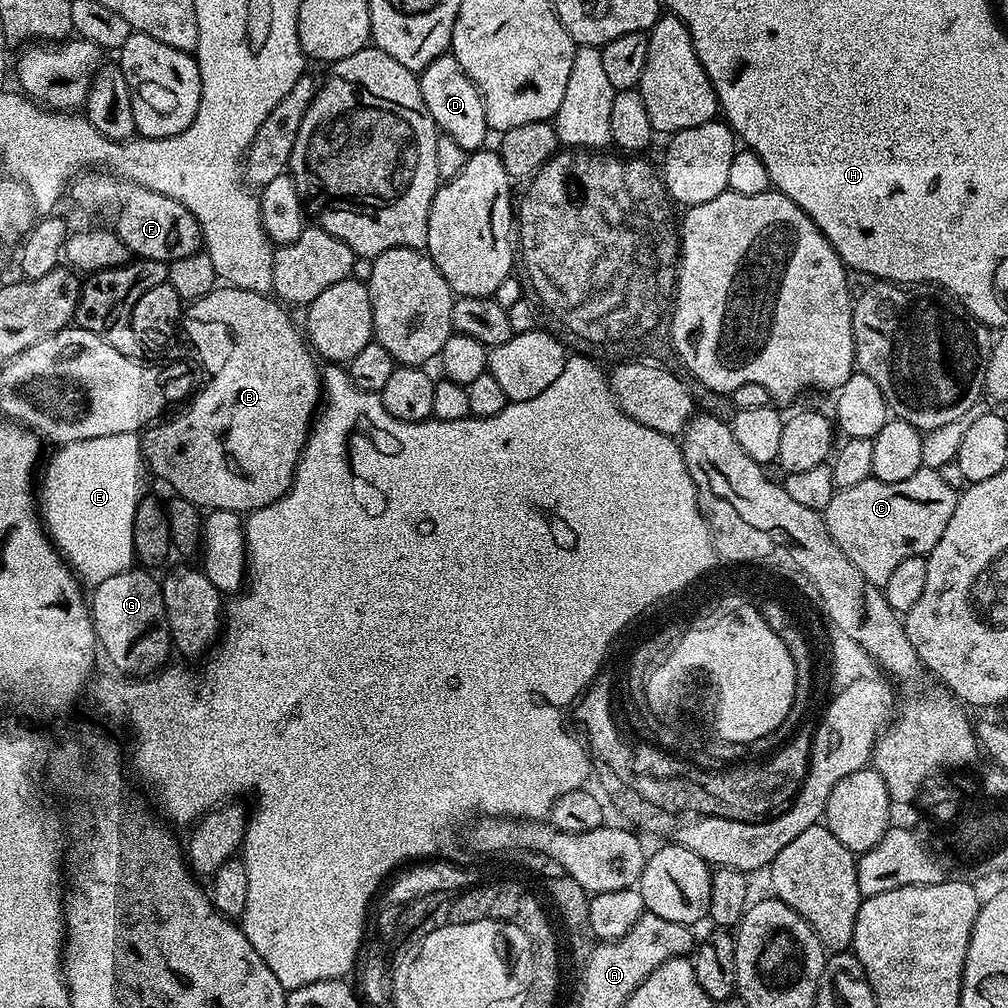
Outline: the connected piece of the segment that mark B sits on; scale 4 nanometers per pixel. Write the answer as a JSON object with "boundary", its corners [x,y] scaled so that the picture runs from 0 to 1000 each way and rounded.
{"boundary":[[[215,284],[210,287],[208,292],[204,292],[198,298],[189,299],[186,303],[185,313],[181,317],[181,325],[187,328],[187,333],[194,337],[194,349],[198,352],[198,357],[206,361],[210,369],[210,378],[202,386],[195,388],[189,394],[187,406],[180,413],[175,413],[172,417],[167,417],[164,421],[155,419],[142,430],[141,439],[143,454],[146,463],[155,472],[167,476],[167,480],[172,484],[174,491],[181,496],[188,496],[193,500],[195,505],[209,506],[228,506],[245,510],[270,500],[274,496],[280,495],[287,484],[290,483],[290,475],[294,473],[294,459],[298,456],[298,448],[302,445],[302,438],[310,427],[312,420],[312,410],[314,408],[313,400],[319,397],[319,369],[315,362],[314,354],[312,352],[309,344],[304,340],[299,326],[290,322],[290,317],[286,314],[287,307],[279,299],[271,296],[269,293],[260,290],[249,290],[243,286],[232,286],[229,284]]]}

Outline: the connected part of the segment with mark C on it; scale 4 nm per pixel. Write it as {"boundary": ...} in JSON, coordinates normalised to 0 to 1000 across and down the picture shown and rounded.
{"boundary":[[[913,463],[899,478],[875,478],[862,474],[851,482],[832,485],[816,506],[817,521],[823,534],[855,565],[859,577],[871,584],[883,574],[885,568],[899,554],[920,553],[935,534],[942,510],[946,510],[949,485],[944,485],[928,464]]]}

